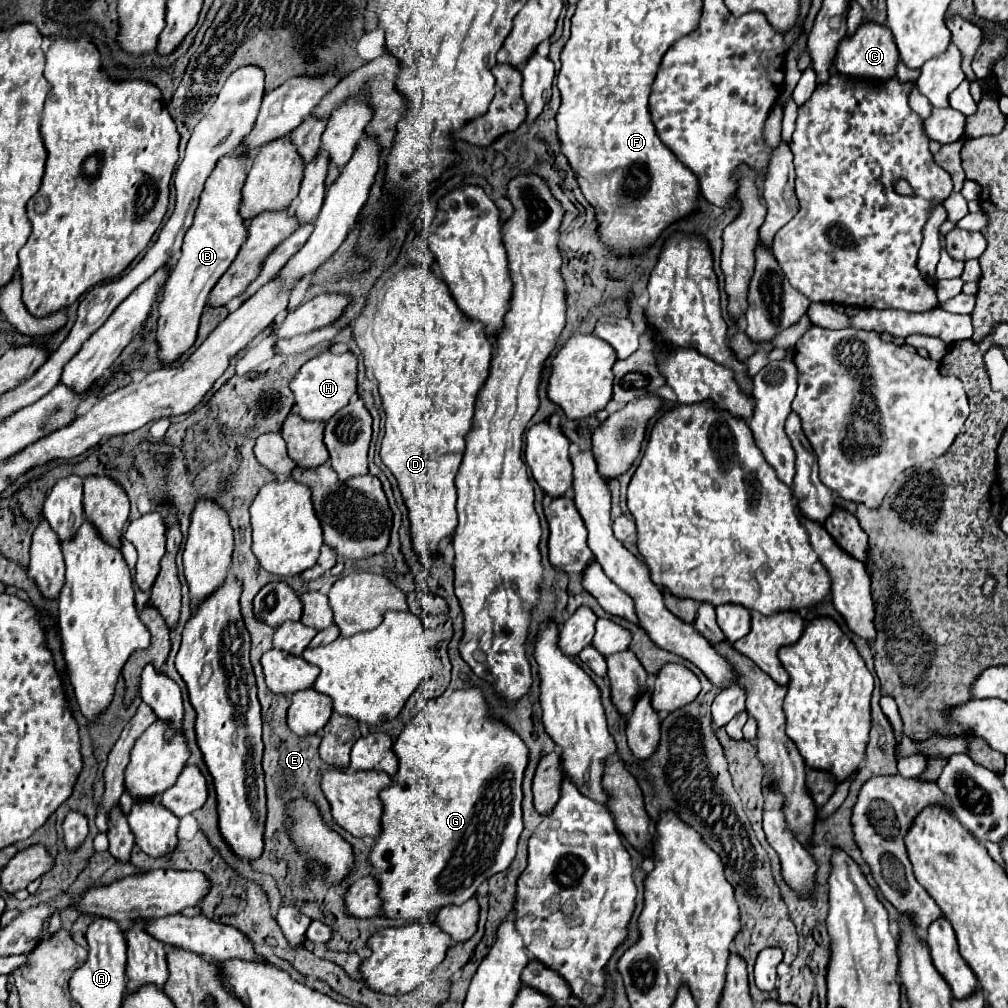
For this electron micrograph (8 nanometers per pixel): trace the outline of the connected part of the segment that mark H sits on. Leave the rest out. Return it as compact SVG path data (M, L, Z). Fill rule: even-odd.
M323 351L319 357L309 359L295 379L291 381L291 391L295 395L295 405L299 407L299 415L309 421L329 421L339 409L343 409L349 399L357 391L357 357L353 353L335 355L331 351Z

